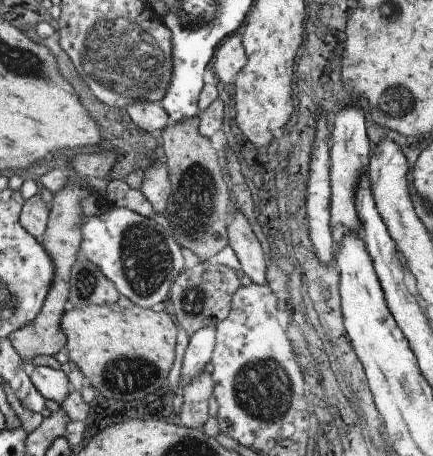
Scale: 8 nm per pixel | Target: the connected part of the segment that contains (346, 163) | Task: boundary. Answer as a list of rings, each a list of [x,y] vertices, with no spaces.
[[[346,105],[344,111],[338,111],[332,117],[332,129],[329,138],[329,226],[331,238],[339,243],[344,236],[356,232],[361,235],[361,223],[355,210],[355,193],[360,176],[367,171],[372,143],[364,130],[362,110],[357,106]]]

